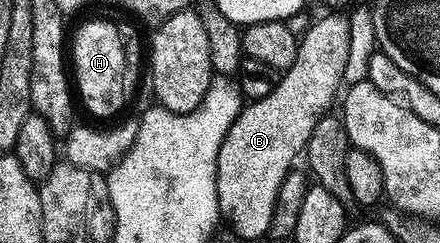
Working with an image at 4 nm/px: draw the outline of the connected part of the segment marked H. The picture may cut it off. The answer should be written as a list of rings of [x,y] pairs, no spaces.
[[[94,18],[84,23],[75,34],[73,31],[72,46],[73,42],[72,82],[80,102],[82,97],[87,112],[98,118],[110,118],[120,113],[126,100],[126,46],[122,43],[121,32],[112,23]]]

